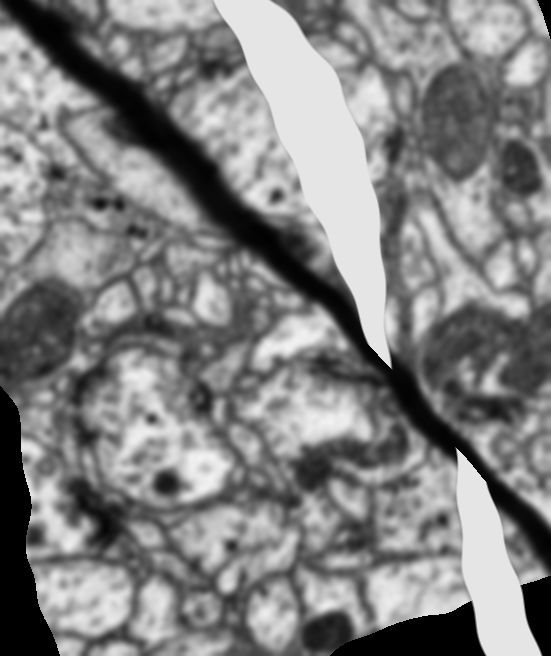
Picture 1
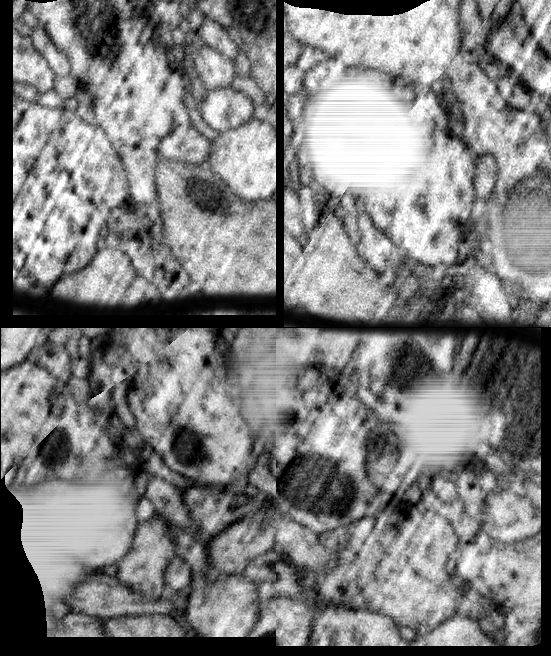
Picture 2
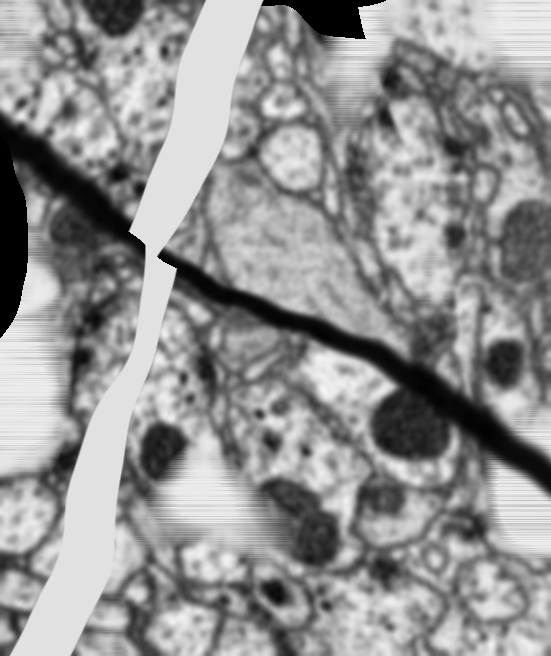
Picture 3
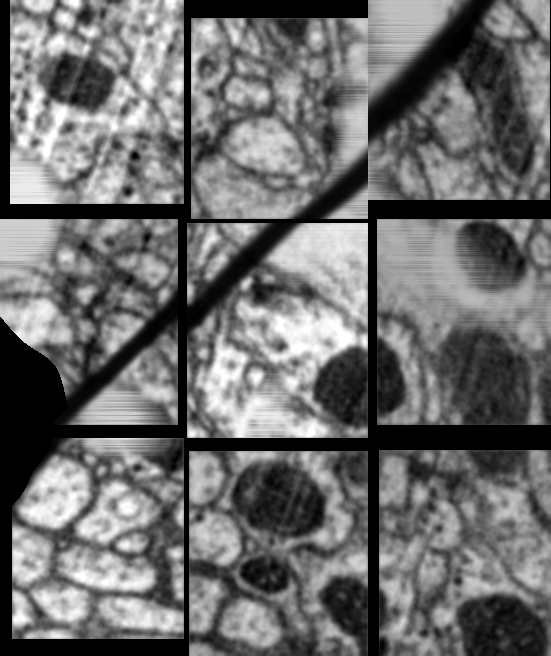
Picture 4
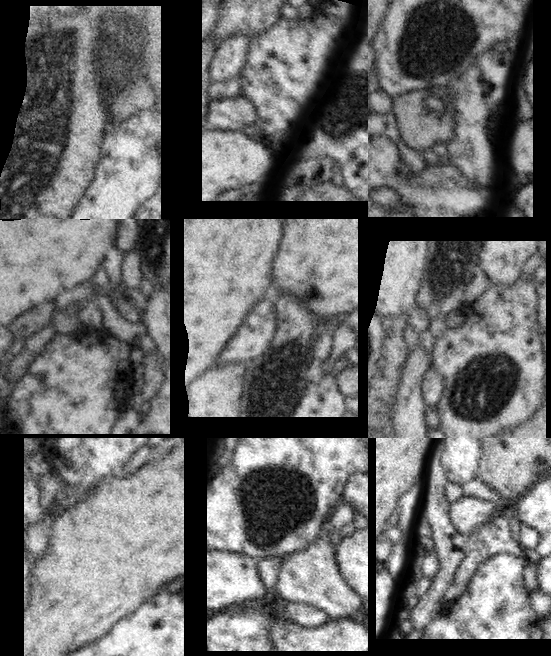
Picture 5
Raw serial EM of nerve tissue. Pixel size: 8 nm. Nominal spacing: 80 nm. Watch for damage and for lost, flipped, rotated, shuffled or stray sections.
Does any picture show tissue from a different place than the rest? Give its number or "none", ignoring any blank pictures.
none

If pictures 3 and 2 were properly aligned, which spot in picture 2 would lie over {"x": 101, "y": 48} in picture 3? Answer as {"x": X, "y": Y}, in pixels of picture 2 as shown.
{"x": 102, "y": 84}

